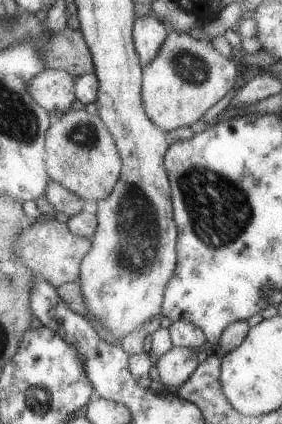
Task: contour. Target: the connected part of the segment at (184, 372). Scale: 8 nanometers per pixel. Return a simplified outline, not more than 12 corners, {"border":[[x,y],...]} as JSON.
{"border":[[174,346],[156,366],[173,391],[198,369],[198,351]]}

